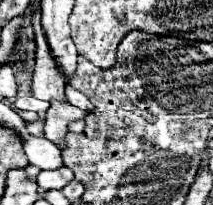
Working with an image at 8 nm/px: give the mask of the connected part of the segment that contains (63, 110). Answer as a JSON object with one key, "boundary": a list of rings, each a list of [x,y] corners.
{"boundary":[[[51,102],[45,118],[45,138],[51,140],[57,148],[65,150],[65,134],[69,132],[67,126],[75,120],[85,120],[87,110],[75,108],[71,102]]]}

